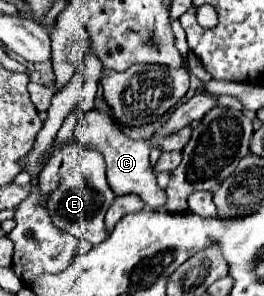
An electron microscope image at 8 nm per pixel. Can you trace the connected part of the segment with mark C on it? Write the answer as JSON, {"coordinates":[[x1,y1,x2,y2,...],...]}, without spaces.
{"coordinates":[[88,110,80,112,78,116,78,126,76,126,76,140,82,146,98,150,104,160,106,160,106,178,116,196,126,196,126,194,136,194,142,198,146,208,150,210,160,210,166,200,166,192,158,186,156,182,156,172,150,162,150,146,144,140,132,140,126,134,122,134,116,124,104,116,98,110]]}

